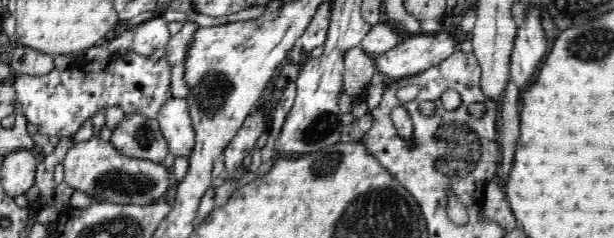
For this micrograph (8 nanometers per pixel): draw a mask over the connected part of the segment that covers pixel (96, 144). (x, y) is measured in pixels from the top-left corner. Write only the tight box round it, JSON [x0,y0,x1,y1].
[64,137,174,205]

